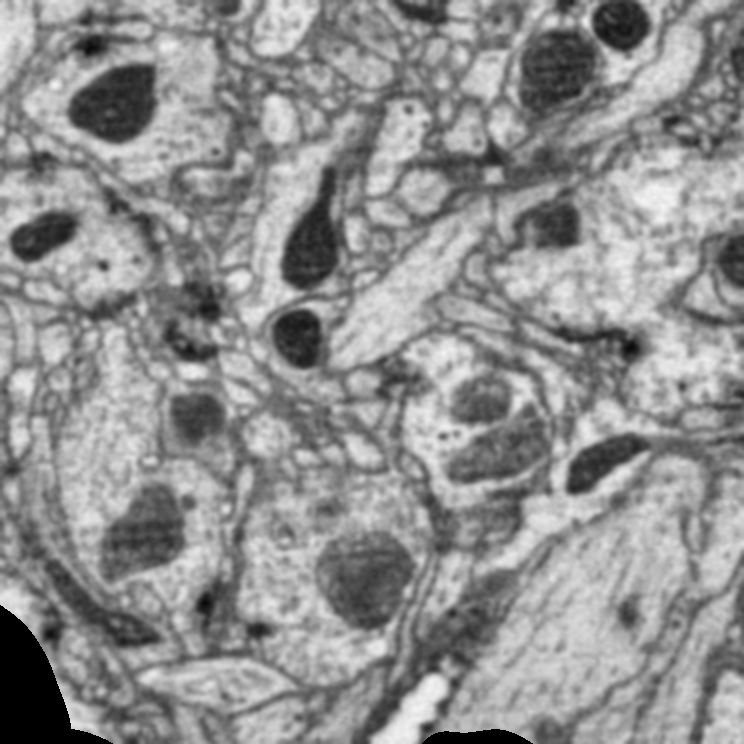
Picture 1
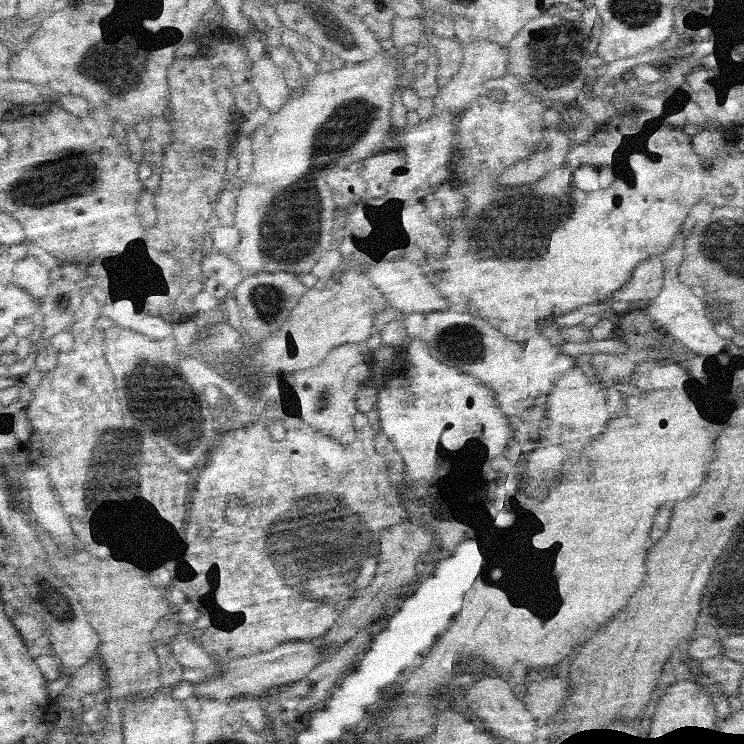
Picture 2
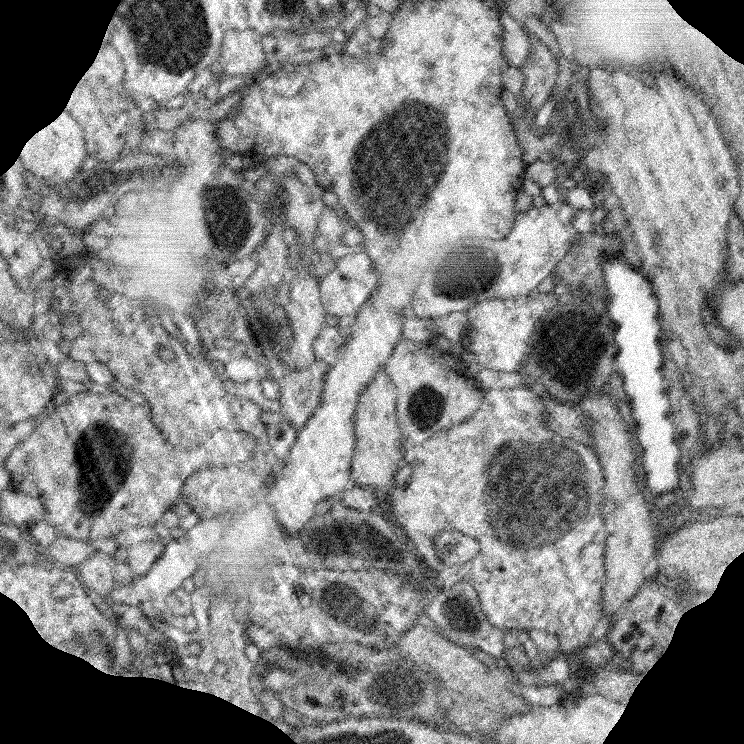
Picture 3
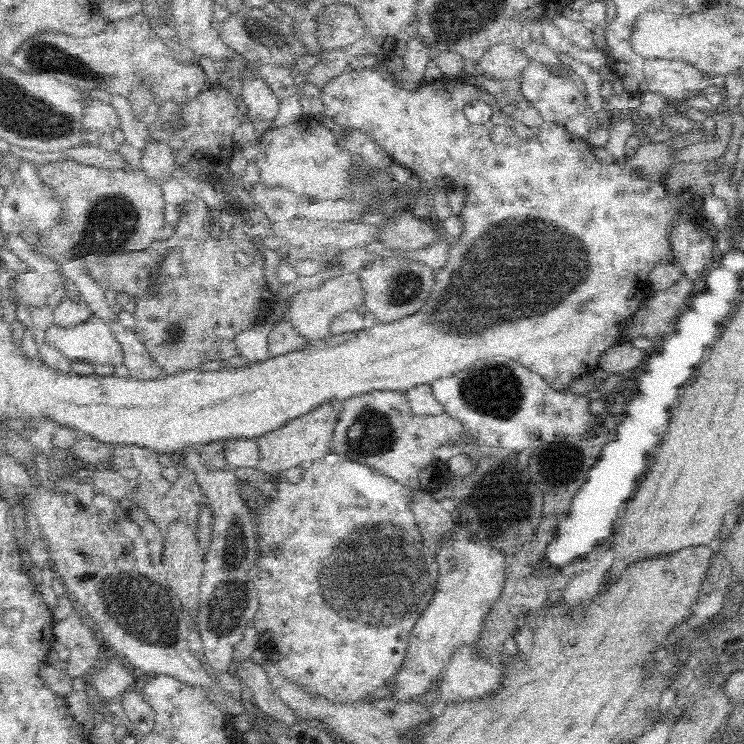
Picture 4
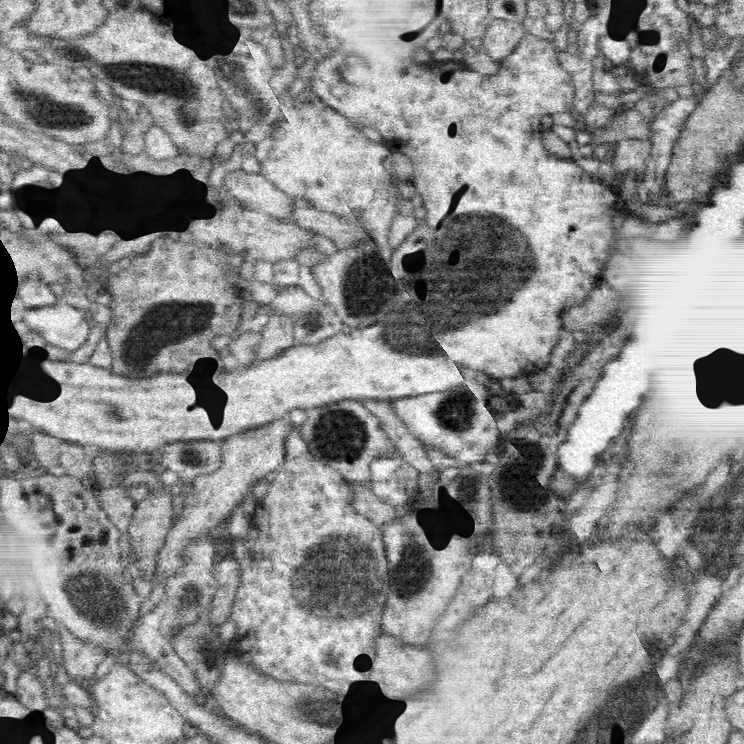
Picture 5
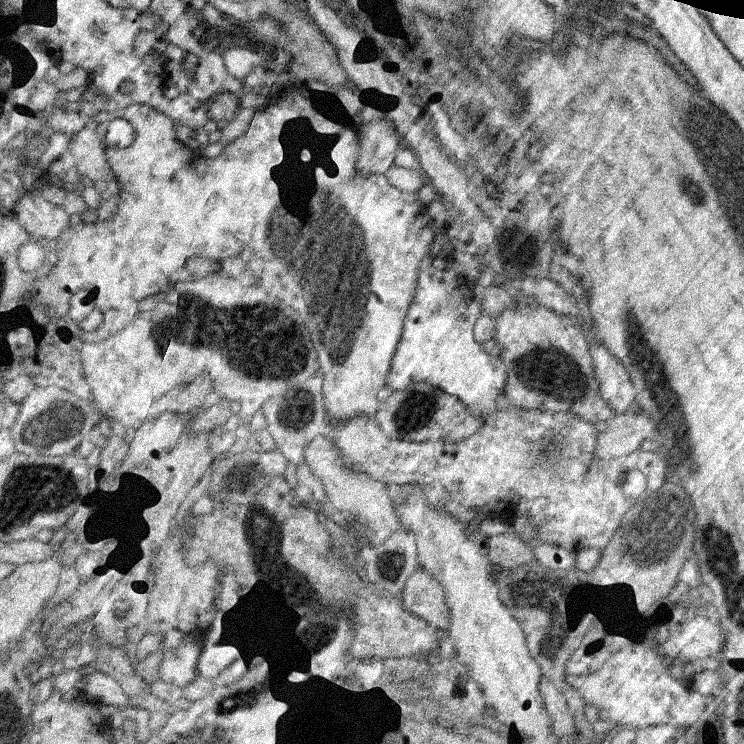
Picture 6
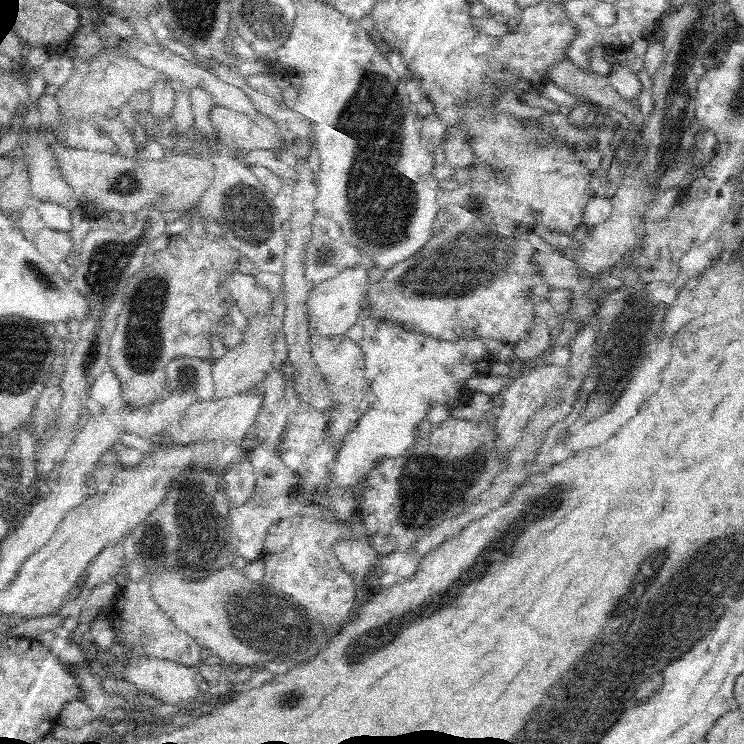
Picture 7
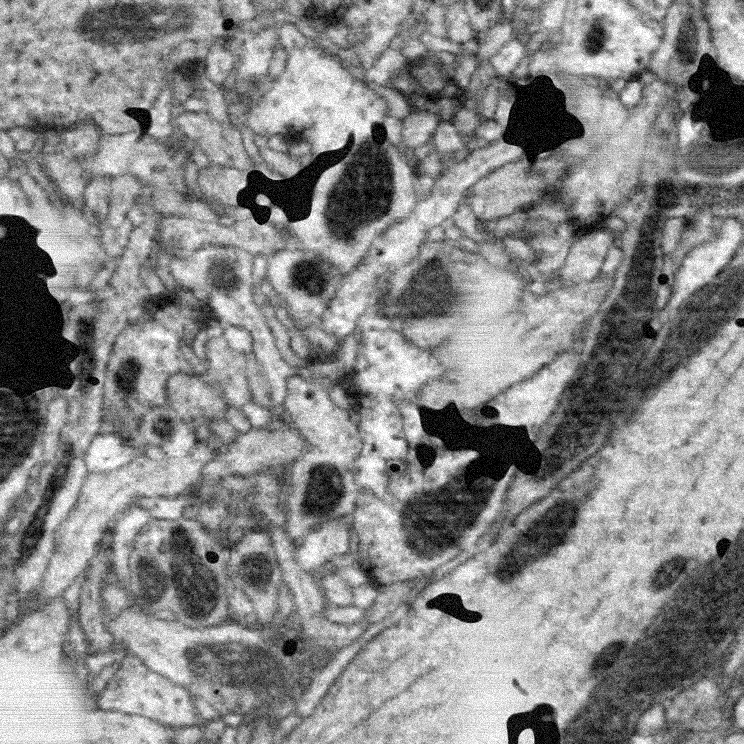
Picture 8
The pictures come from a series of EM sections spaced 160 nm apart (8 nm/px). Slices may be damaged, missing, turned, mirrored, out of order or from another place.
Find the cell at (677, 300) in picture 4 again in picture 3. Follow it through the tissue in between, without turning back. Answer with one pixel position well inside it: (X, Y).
(543, 73)

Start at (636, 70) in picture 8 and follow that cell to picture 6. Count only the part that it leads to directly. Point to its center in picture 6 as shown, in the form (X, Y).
(80, 27)

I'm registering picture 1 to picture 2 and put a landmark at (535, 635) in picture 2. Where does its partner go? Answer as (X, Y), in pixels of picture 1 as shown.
(583, 661)

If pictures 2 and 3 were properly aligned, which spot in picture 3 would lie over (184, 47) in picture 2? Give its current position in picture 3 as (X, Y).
(61, 305)

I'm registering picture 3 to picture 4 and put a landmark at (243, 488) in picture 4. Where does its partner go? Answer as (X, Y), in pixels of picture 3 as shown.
(381, 531)

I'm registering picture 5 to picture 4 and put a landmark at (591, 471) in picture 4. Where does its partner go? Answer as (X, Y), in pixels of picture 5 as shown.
(542, 470)

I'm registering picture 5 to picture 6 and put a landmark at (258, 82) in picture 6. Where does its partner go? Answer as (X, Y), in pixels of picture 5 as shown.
(623, 171)

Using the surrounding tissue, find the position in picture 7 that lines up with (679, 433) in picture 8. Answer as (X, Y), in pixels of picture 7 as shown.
(693, 406)

